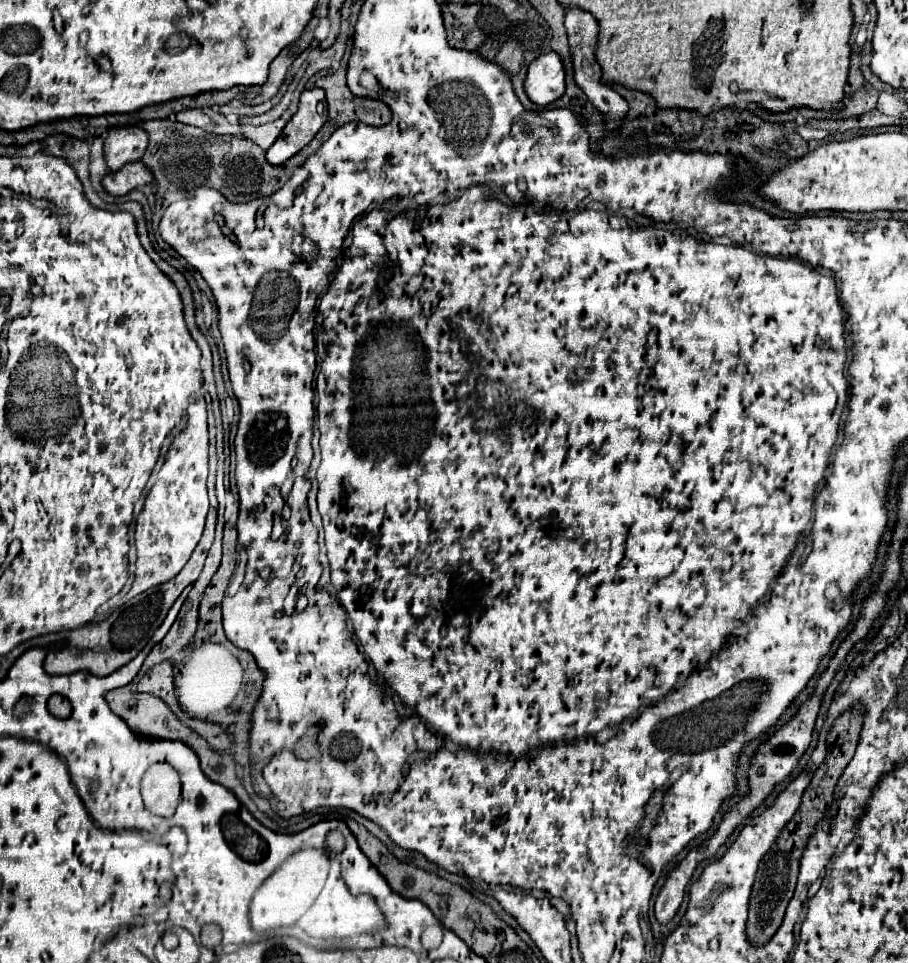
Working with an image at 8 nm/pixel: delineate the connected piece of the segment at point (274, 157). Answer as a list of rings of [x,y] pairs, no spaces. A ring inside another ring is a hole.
[[[312,88],[302,92],[300,108],[290,118],[290,122],[280,132],[278,140],[266,152],[266,160],[270,164],[284,164],[296,152],[300,152],[324,126],[328,120],[326,94],[320,88]]]

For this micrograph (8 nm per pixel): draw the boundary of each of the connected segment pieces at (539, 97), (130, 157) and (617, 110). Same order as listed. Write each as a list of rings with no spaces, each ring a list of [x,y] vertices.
[[[556,52],[538,56],[526,76],[526,94],[532,102],[546,106],[558,100],[566,90],[566,74],[562,58]]]
[[[138,126],[112,128],[104,140],[104,154],[110,170],[120,170],[128,162],[142,160],[148,146],[148,134]]]
[[[574,6],[574,8],[568,8],[568,10],[566,10],[564,24],[566,24],[566,32],[568,32],[568,40],[570,40],[572,54],[574,54],[574,80],[576,80],[576,84],[586,92],[588,100],[590,100],[604,116],[612,116],[612,118],[616,120],[616,122],[614,122],[614,128],[616,128],[618,122],[626,116],[628,104],[626,104],[626,100],[624,100],[618,92],[614,92],[608,84],[602,82],[602,70],[600,70],[598,62],[596,62],[596,46],[598,46],[598,32],[600,32],[598,22],[596,22],[596,18],[594,18],[590,12],[586,12],[586,10]]]

